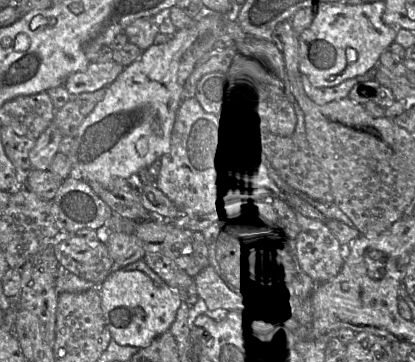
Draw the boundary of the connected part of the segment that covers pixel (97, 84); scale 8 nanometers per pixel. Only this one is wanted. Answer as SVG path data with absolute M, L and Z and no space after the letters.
M113 60L98 63L91 62L85 70L71 74L63 83L71 96L84 92L93 92L109 86L124 67Z

